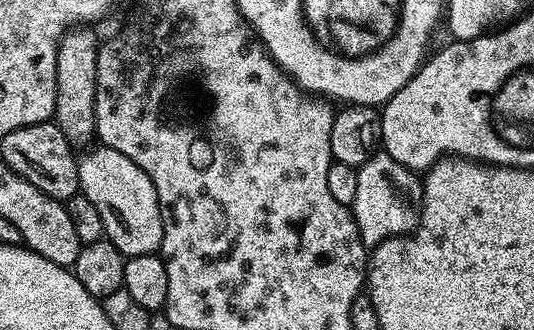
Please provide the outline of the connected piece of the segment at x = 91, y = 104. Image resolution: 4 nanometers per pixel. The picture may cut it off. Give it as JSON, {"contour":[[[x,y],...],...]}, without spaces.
{"contour":[[[74,29],[66,31],[57,50],[55,65],[55,109],[53,119],[57,127],[67,137],[69,146],[74,149],[88,148],[97,133],[95,121],[95,93],[97,92],[97,49],[99,38],[93,29]]]}

